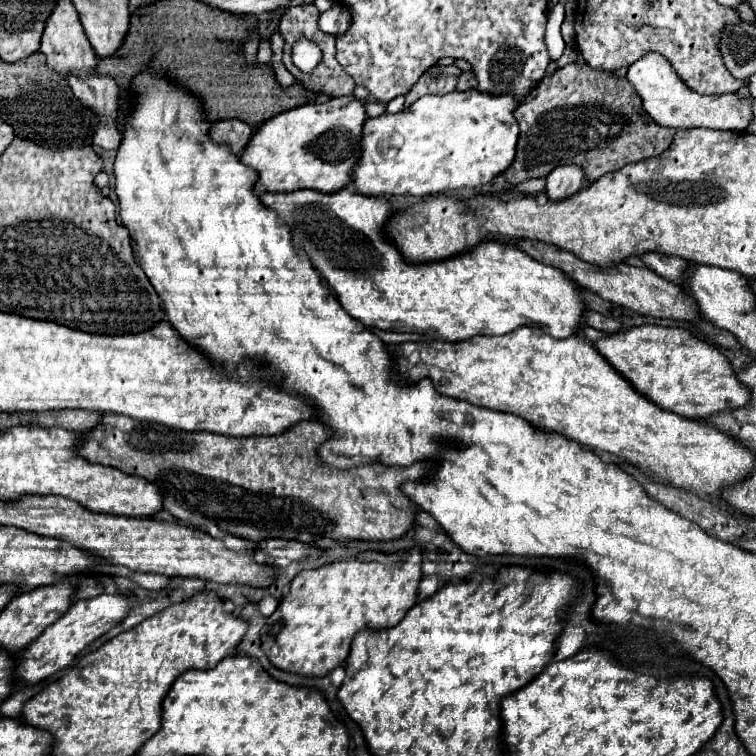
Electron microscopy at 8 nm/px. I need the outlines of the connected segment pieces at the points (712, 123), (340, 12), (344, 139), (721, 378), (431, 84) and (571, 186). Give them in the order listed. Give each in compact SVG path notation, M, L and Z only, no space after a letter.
M649 52L645 56L641 56L635 64L629 66L627 72L627 80L633 84L637 96L641 98L641 106L643 110L661 126L669 126L669 128L715 128L715 130L735 130L735 132L743 132L747 128L747 124L751 122L751 102L749 98L741 98L739 94L721 94L721 96L705 96L699 94L695 90L691 90L681 76L677 76L677 72L673 72L673 66L657 52Z
M333 6L331 10L319 16L319 28L329 34L343 34L345 30L349 30L349 24L351 12L347 12L345 6Z
M355 96L331 98L323 104L305 104L273 116L251 136L239 160L257 172L255 194L293 192L313 188L319 192L337 192L351 180L353 164L361 154L361 128L367 120L363 102Z
M635 326L625 332L611 334L595 344L595 348L651 402L655 402L659 408L671 410L681 416L691 418L711 418L725 410L737 410L749 404L751 392L741 380L737 380L737 372L731 368L731 362L709 342L699 340L685 328L665 328L665 326Z
M423 74L419 78L419 82L405 94L405 106L411 106L417 98L421 98L425 94L449 94L455 90L455 84L457 84L457 76Z
M557 166L547 178L545 194L549 200L559 202L573 196L583 186L583 170L579 166Z

